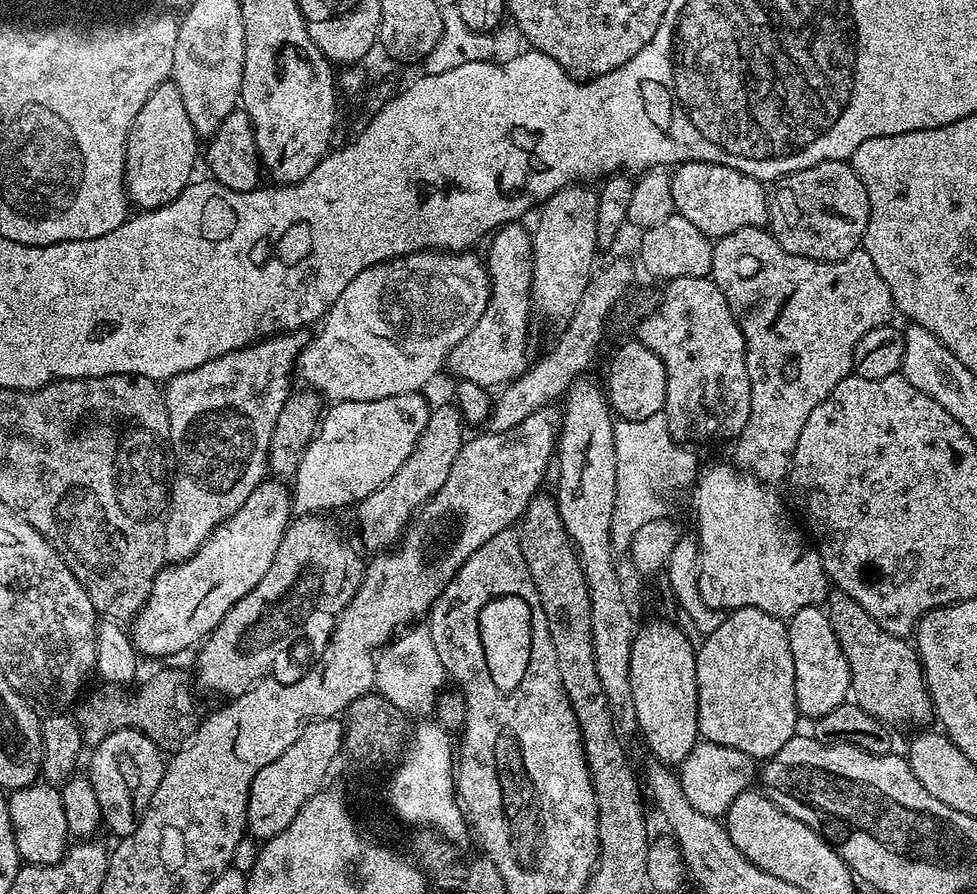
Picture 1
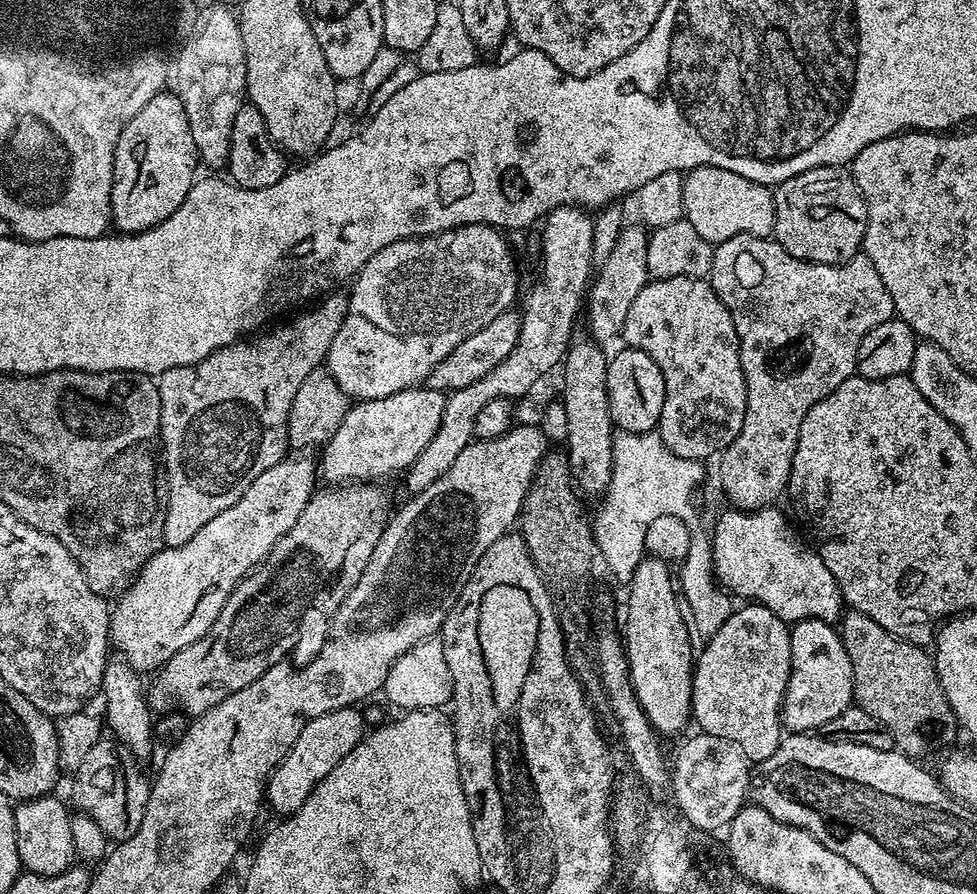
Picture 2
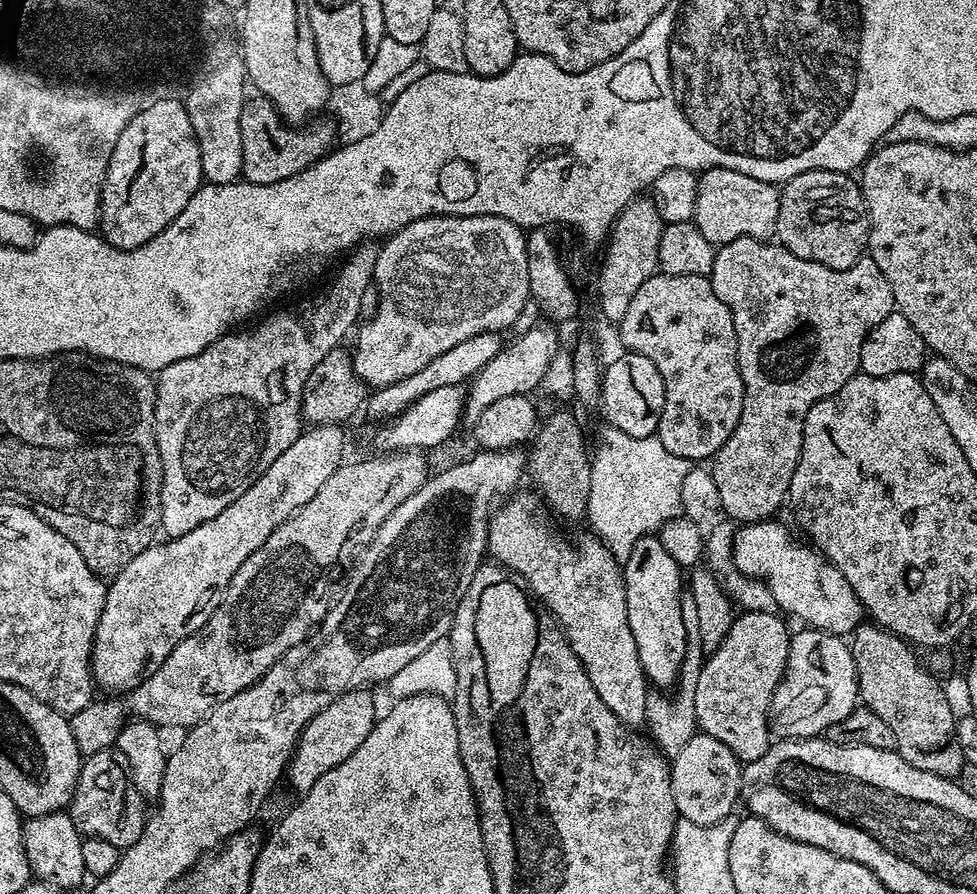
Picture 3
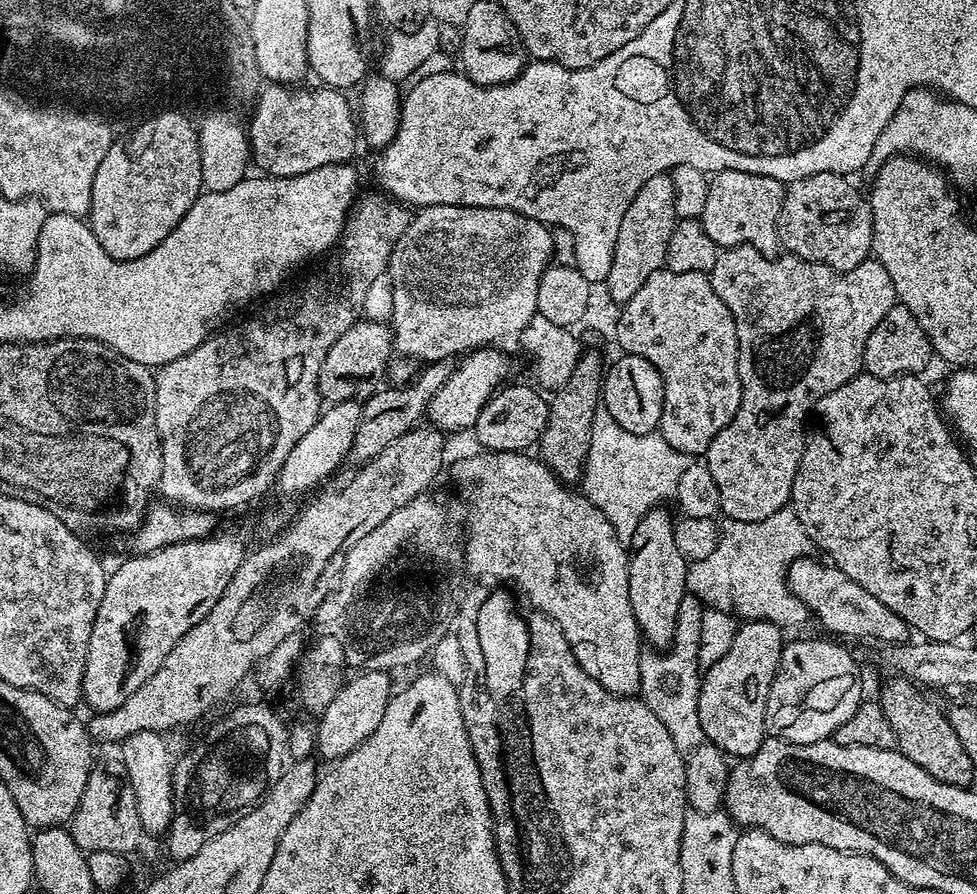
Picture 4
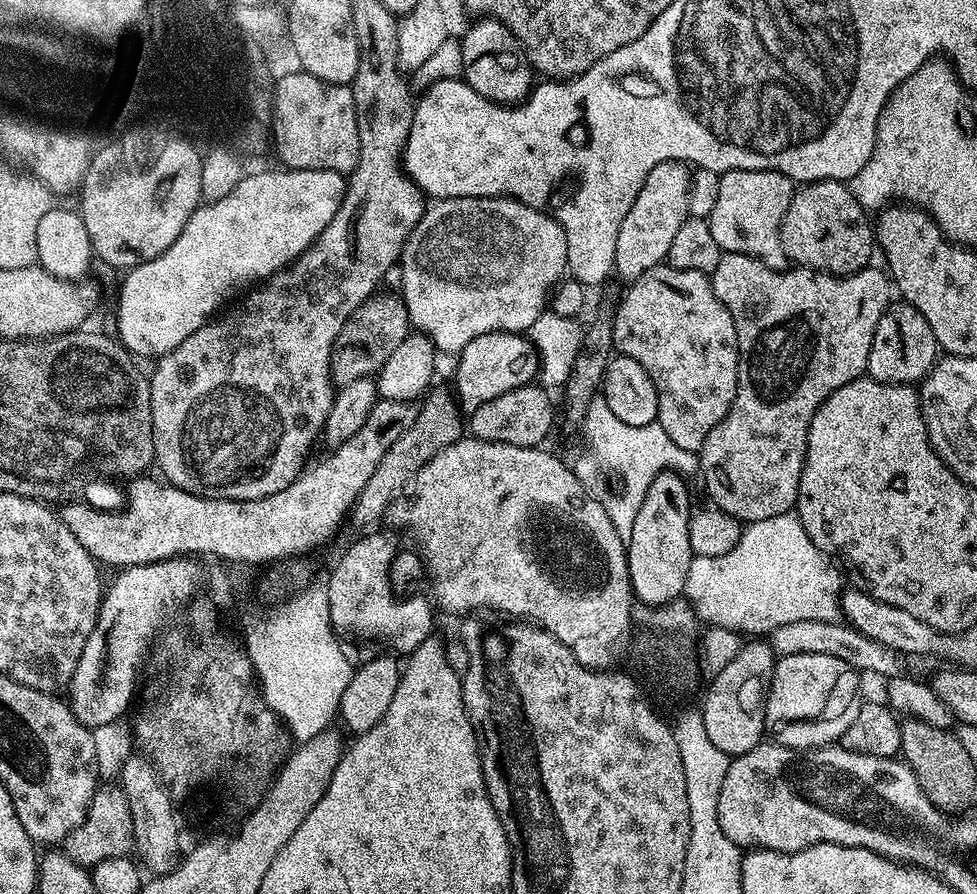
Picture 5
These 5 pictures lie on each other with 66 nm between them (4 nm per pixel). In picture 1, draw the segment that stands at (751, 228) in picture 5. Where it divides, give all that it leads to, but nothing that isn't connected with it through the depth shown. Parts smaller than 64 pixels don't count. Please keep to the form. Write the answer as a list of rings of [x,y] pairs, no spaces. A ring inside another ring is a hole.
[[[691,160],[679,165],[672,172],[672,189],[674,190],[674,206],[682,218],[694,222],[702,234],[709,238],[719,238],[726,234],[734,234],[734,230],[743,228],[763,228],[768,224],[768,192],[765,185],[742,170],[734,170],[725,164]]]

